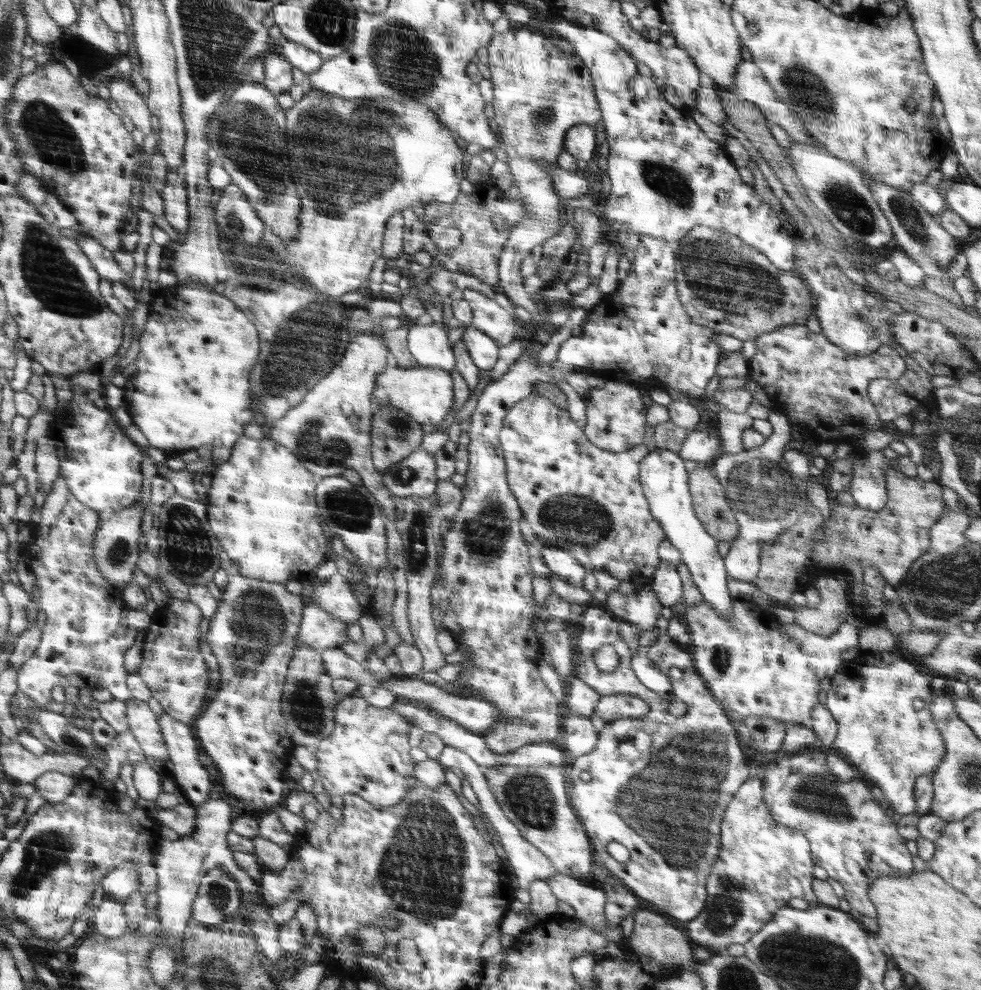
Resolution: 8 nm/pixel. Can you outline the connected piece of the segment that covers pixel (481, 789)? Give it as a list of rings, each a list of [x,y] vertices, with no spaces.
[[[444,745],[441,753],[437,756],[436,760],[446,769],[460,768],[465,779],[470,782],[480,804],[482,811],[486,813],[486,816],[490,819],[492,826],[496,828],[498,836],[500,836],[500,842],[503,849],[506,852],[506,856],[509,860],[509,864],[515,873],[515,878],[518,880],[518,885],[522,890],[528,891],[530,884],[536,880],[547,881],[550,877],[553,877],[557,872],[552,862],[548,860],[547,856],[544,856],[539,850],[532,846],[517,828],[504,816],[501,808],[497,805],[496,799],[494,798],[489,784],[487,783],[486,777],[484,776],[483,769],[479,764],[476,764],[465,752],[454,748],[453,746]]]

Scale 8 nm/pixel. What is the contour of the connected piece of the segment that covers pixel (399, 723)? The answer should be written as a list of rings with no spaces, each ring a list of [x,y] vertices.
[[[355,693],[340,699],[336,706],[336,728],[318,746],[317,770],[319,780],[324,790],[332,795],[345,796],[357,794],[372,806],[387,808],[399,804],[415,788],[417,780],[413,777],[413,770],[418,764],[414,758],[414,747],[410,746],[410,730],[414,728],[409,718],[404,718],[391,708],[378,708],[367,699]]]

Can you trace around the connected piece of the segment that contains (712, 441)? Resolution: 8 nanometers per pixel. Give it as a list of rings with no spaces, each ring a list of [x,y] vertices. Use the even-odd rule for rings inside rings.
[[[703,427],[687,436],[678,455],[684,460],[711,464],[721,454],[721,438],[717,428]]]

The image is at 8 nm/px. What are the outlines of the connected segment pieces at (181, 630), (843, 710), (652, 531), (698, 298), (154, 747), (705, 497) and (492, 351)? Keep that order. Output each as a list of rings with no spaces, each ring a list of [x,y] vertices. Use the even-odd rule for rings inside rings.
[[[172,597],[172,603],[160,607],[151,617],[150,626],[144,630],[143,657],[138,672],[164,712],[184,724],[190,724],[209,704],[206,698],[208,666],[198,648],[204,615],[197,603]]]
[[[858,646],[843,652],[842,664],[831,677],[831,688],[826,692],[825,707],[838,723],[837,735],[830,749],[846,762],[858,766],[866,783],[880,788],[889,805],[900,815],[917,814],[915,784],[923,774],[934,773],[945,755],[945,742],[932,720],[930,705],[935,697],[931,678],[912,659],[901,657],[895,651],[875,654],[863,652]]]
[[[534,392],[509,410],[501,429],[500,442],[510,492],[515,494],[527,523],[532,526],[535,538],[542,546],[568,550],[586,570],[606,570],[621,583],[630,582],[640,588],[651,582],[661,563],[658,550],[665,534],[650,514],[639,482],[640,464],[649,452],[645,444],[619,454],[600,450],[588,441],[584,428],[570,419],[568,411]]]
[[[696,226],[678,246],[676,288],[684,310],[696,324],[746,341],[779,326],[806,325],[813,314],[809,288],[798,274],[776,268],[766,255],[744,246],[738,236]]]
[[[138,699],[125,700],[128,712],[126,718],[129,731],[140,743],[145,754],[145,761],[164,779],[170,780],[173,774],[173,764],[169,757],[169,749],[161,733],[157,715],[147,703]]]
[[[709,467],[696,468],[690,472],[688,485],[694,512],[706,532],[717,542],[732,544],[738,536],[739,524],[722,486]]]
[[[468,325],[461,335],[461,342],[467,348],[470,358],[483,373],[489,372],[498,358],[499,344],[484,331]]]

